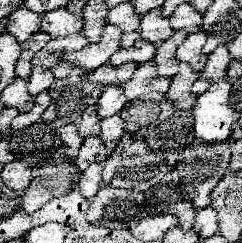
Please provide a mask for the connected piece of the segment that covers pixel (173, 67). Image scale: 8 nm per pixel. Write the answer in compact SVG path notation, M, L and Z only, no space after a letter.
M173 32L171 38L163 40L161 44L155 46L155 56L153 56L153 66L157 70L159 76L165 76L165 78L171 78L175 72L177 72L177 58L175 58L175 50L177 46L183 42L183 38L187 36L187 32Z

